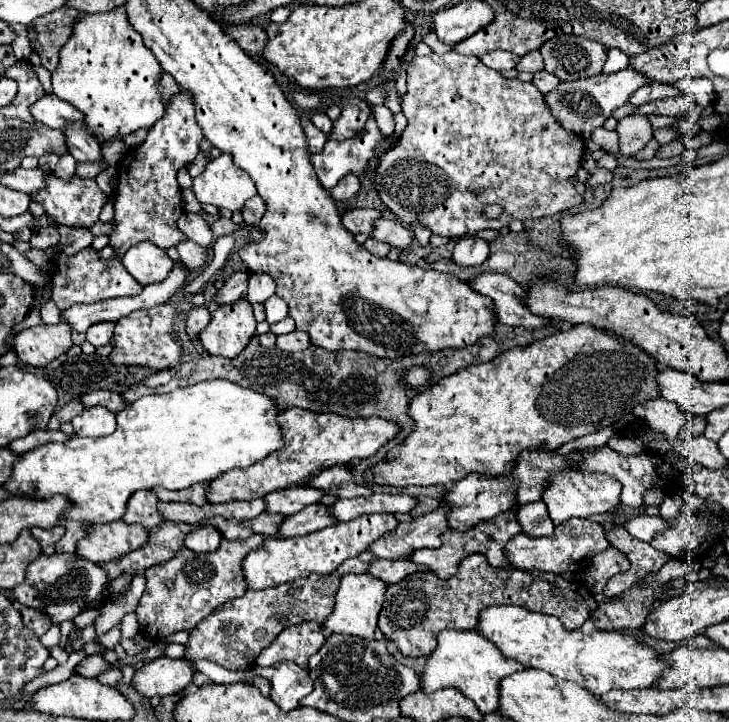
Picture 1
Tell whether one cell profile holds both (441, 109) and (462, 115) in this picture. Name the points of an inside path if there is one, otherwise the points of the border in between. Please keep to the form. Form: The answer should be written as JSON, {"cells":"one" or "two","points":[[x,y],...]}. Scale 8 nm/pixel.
{"cells":"one","points":[[462,112]]}

